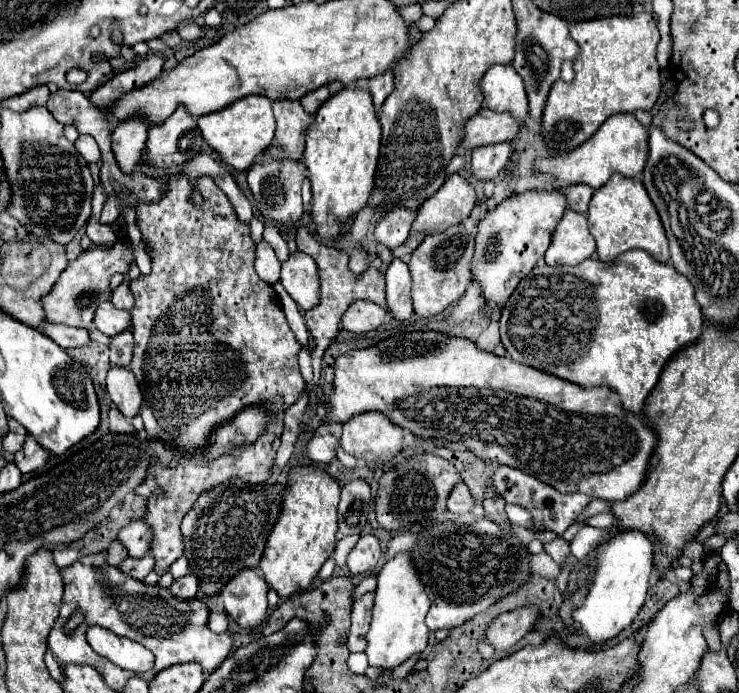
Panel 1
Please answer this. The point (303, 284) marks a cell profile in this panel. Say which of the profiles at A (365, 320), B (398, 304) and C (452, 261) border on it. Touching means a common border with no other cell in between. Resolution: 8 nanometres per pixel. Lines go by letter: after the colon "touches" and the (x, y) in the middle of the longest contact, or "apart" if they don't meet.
A: apart
B: apart
C: apart

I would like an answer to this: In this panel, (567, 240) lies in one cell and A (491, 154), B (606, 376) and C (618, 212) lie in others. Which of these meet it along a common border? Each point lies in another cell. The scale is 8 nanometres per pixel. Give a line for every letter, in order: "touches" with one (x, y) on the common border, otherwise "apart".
A: apart
B: touches (567, 264)
C: touches (591, 234)

